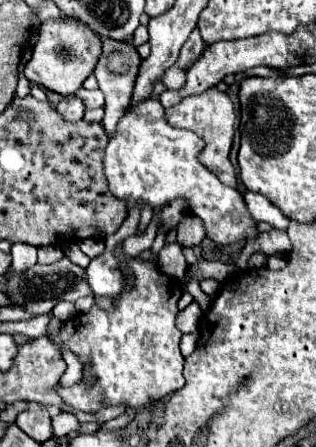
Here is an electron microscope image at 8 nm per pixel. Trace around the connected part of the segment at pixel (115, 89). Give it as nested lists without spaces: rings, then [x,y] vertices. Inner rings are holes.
[[[102,62],[96,64],[96,70],[94,70],[100,90],[106,96],[106,106],[104,106],[106,114],[104,114],[102,126],[104,126],[108,138],[112,138],[116,134],[116,124],[122,118],[126,106],[130,104],[134,80],[138,74],[138,68],[134,68],[134,64],[130,64],[130,66],[132,66],[130,72],[124,72],[124,74],[110,74],[106,70],[106,64],[102,64]],[[132,70],[136,70],[136,72],[132,72]]]

